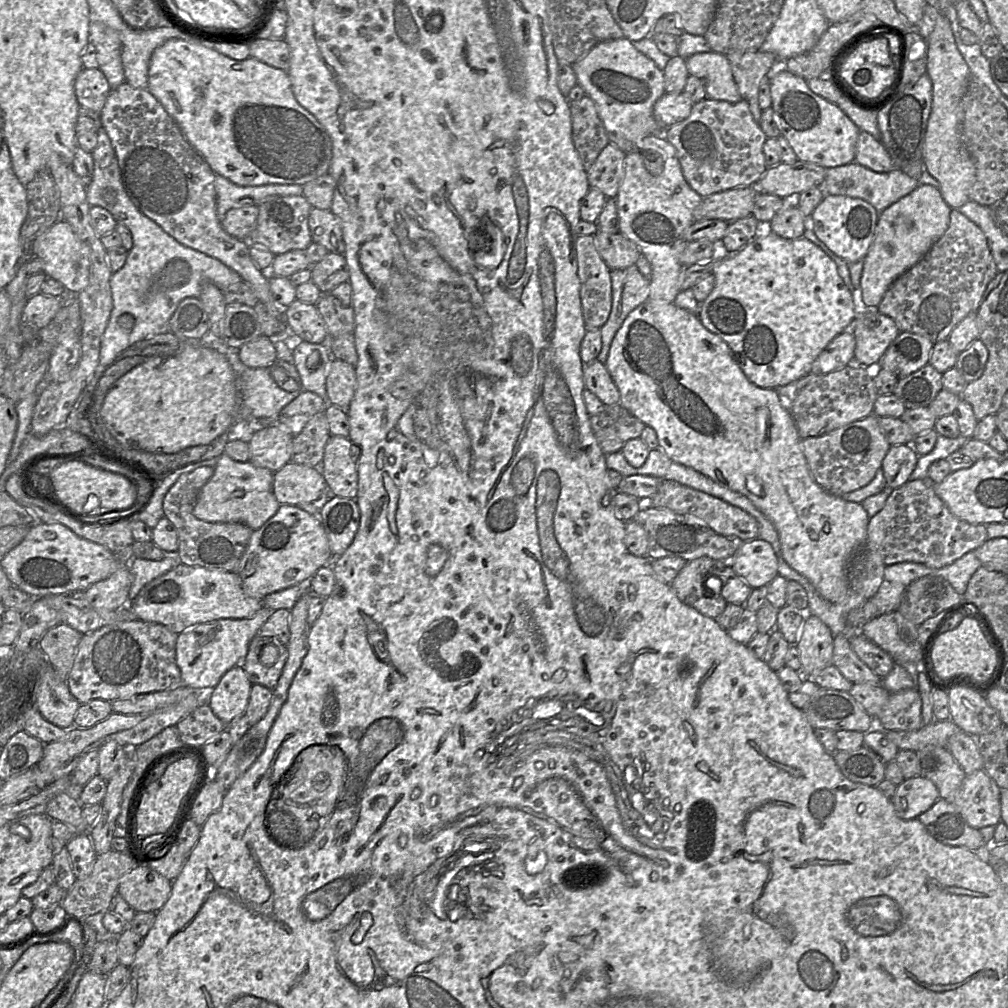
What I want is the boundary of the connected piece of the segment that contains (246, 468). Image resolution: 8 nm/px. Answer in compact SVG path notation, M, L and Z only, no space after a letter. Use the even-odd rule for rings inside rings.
M223 453L218 457L213 476L200 489L193 514L212 523L242 523L252 530L259 529L279 509L273 492L274 472L257 467L250 461L238 462Z

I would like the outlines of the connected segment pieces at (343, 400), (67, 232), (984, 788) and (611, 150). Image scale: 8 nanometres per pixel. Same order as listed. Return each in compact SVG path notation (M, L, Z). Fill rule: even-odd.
M333 358L326 377L328 404L347 410L356 389L355 366Z
M59 219L34 240L33 255L43 261L45 275L61 282L65 289L78 293L88 285L91 265L89 248L63 219Z
M984 769L965 775L950 800L975 829L1001 822L1000 788Z
M608 143L587 170L589 185L600 190L607 199L615 199L624 174L624 159L625 153Z

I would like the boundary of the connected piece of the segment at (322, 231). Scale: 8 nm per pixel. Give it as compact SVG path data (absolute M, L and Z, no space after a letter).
M312 207L308 222L312 242L323 245L329 252L345 253L341 220L337 215L331 210Z

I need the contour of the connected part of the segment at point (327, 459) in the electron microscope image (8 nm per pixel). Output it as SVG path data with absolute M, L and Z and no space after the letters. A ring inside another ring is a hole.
M331 435L324 451L320 470L328 489L338 496L356 498L360 447L348 437Z

